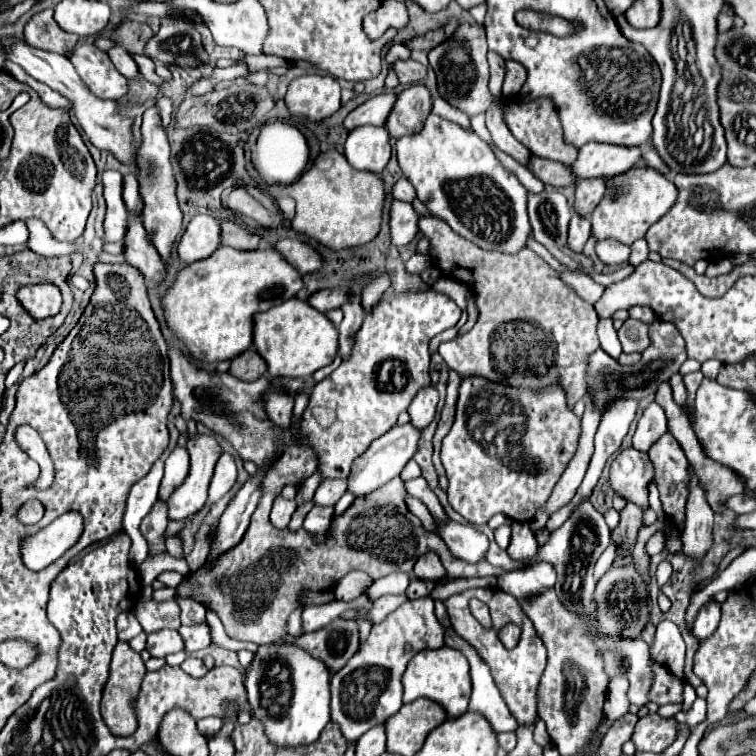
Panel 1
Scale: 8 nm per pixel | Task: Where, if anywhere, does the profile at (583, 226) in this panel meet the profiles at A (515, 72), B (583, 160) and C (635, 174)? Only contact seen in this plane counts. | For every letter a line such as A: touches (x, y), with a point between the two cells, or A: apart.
A: apart
B: apart
C: touches (591, 226)

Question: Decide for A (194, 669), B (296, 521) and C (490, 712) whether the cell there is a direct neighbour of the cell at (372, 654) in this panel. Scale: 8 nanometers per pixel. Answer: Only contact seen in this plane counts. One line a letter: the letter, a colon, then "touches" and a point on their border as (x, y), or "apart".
A: apart
B: apart
C: touches (440, 622)

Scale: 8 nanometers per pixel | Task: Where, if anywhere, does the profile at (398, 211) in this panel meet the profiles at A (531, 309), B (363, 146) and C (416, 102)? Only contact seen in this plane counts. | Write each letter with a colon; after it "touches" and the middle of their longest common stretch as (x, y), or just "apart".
A: touches (417, 224)
B: apart
C: apart

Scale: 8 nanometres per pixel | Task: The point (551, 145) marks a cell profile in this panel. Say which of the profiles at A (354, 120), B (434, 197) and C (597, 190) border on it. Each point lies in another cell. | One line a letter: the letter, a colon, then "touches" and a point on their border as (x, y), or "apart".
A: apart
B: apart
C: apart

